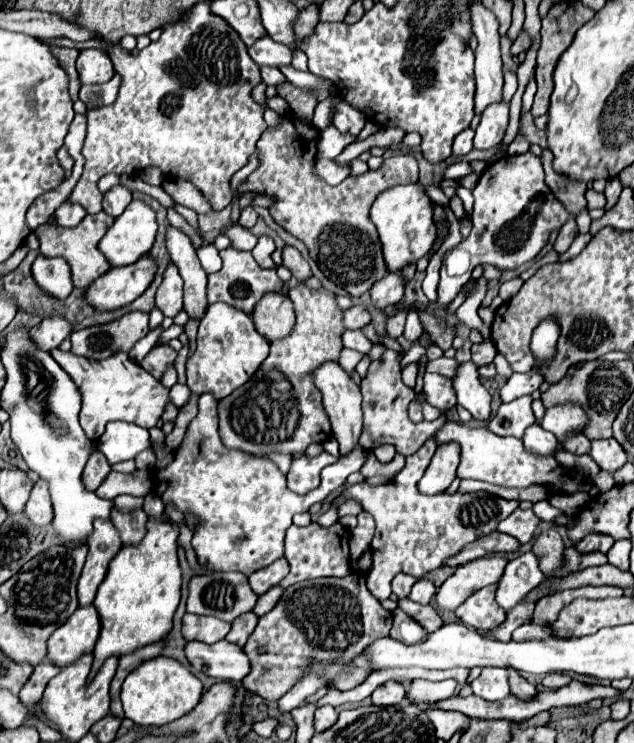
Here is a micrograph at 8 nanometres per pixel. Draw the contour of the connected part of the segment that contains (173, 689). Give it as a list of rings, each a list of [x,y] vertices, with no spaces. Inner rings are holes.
[[[157,656],[129,672],[129,676],[123,682],[121,702],[125,718],[131,718],[135,724],[163,726],[195,708],[201,700],[201,692],[203,692],[201,680],[195,674],[191,674],[181,662],[167,656]]]

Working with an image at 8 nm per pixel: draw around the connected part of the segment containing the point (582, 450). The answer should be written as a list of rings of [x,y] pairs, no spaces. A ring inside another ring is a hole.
[[[569,436],[561,448],[571,454],[589,454],[589,440],[585,436]]]

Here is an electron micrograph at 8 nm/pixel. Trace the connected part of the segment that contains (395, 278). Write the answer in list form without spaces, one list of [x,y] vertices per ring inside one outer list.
[[[385,274],[383,280],[379,280],[377,284],[373,284],[371,288],[371,302],[377,310],[385,310],[387,306],[397,304],[403,298],[403,278],[401,274]]]

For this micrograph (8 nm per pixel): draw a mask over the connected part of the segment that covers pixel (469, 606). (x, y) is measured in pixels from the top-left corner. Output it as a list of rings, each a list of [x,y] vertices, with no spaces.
[[[497,584],[477,590],[473,596],[469,596],[455,610],[455,616],[463,624],[467,624],[467,626],[471,626],[475,630],[495,628],[497,624],[501,624],[505,620],[505,612],[501,608],[497,608],[497,604],[493,600],[493,592],[495,590],[497,590]]]

